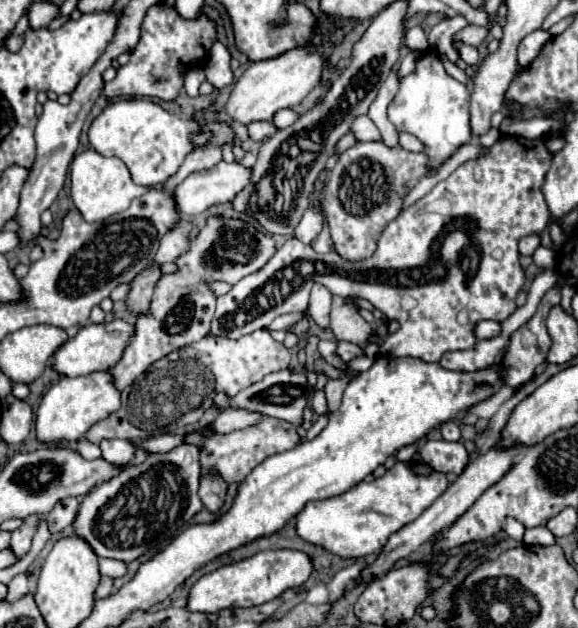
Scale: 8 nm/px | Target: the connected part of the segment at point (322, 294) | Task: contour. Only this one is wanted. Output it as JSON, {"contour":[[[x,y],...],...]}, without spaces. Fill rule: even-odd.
{"contour":[[[315,283],[311,289],[311,301],[309,301],[309,309],[307,315],[315,319],[315,323],[321,329],[329,329],[329,311],[331,311],[331,293],[325,285]]]}

